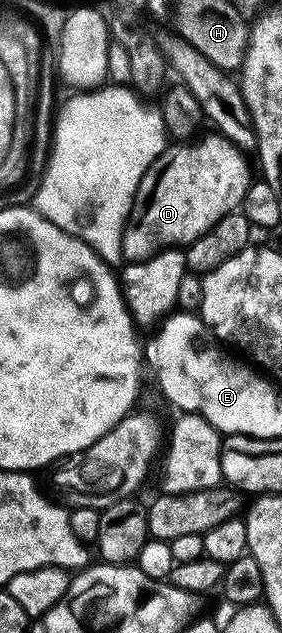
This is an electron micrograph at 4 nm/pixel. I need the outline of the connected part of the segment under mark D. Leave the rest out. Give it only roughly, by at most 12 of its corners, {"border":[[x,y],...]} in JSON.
{"border":[[217,131],[140,179],[127,262],[189,247],[241,206],[245,152]]}

